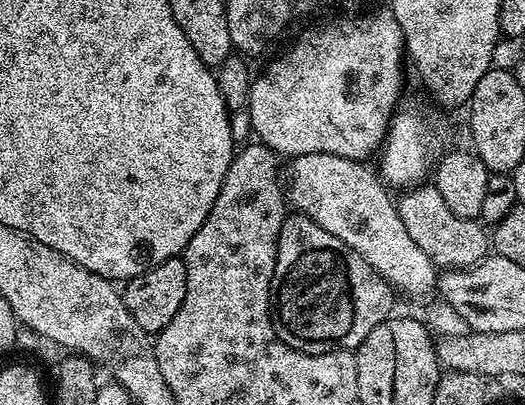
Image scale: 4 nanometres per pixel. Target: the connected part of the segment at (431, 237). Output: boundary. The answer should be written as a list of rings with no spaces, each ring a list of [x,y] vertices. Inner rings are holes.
[[[424,182],[408,188],[400,196],[403,197],[398,197],[397,207],[409,238],[413,238],[413,242],[417,242],[417,246],[421,246],[421,250],[425,250],[427,257],[440,269],[471,269],[488,255],[488,229],[478,219],[457,218],[457,214],[445,206],[445,198],[441,198],[434,183]]]

